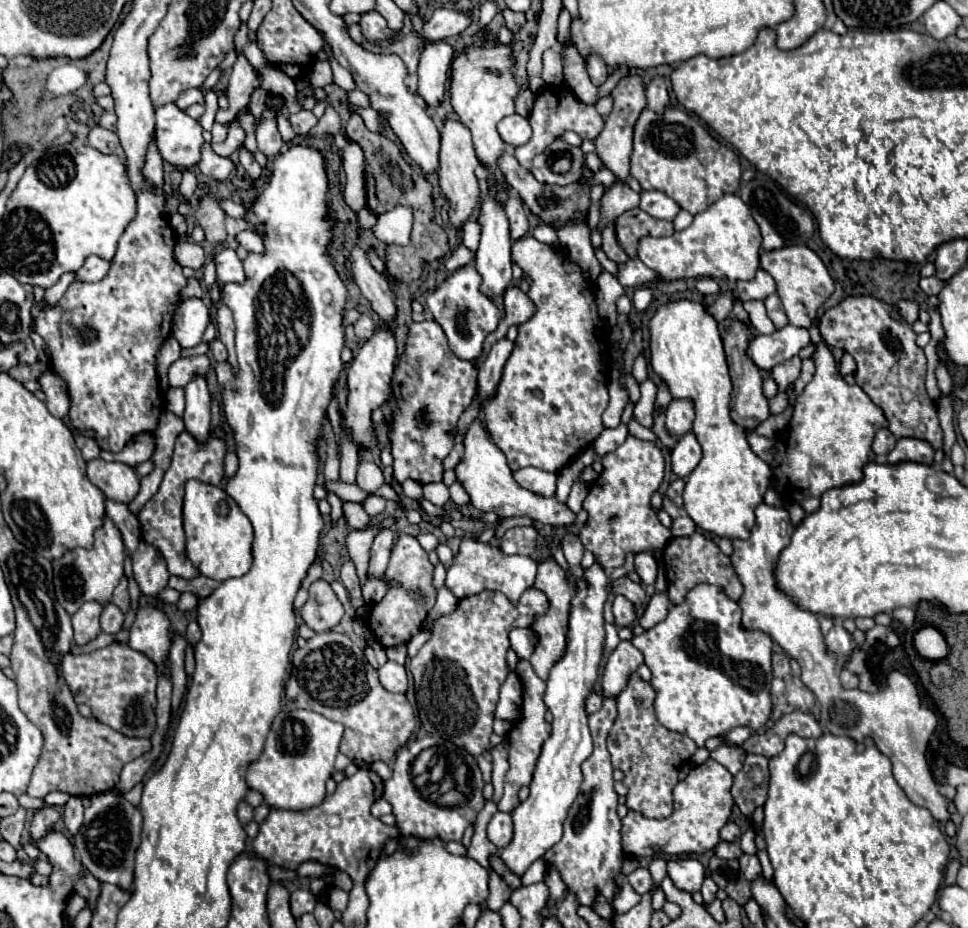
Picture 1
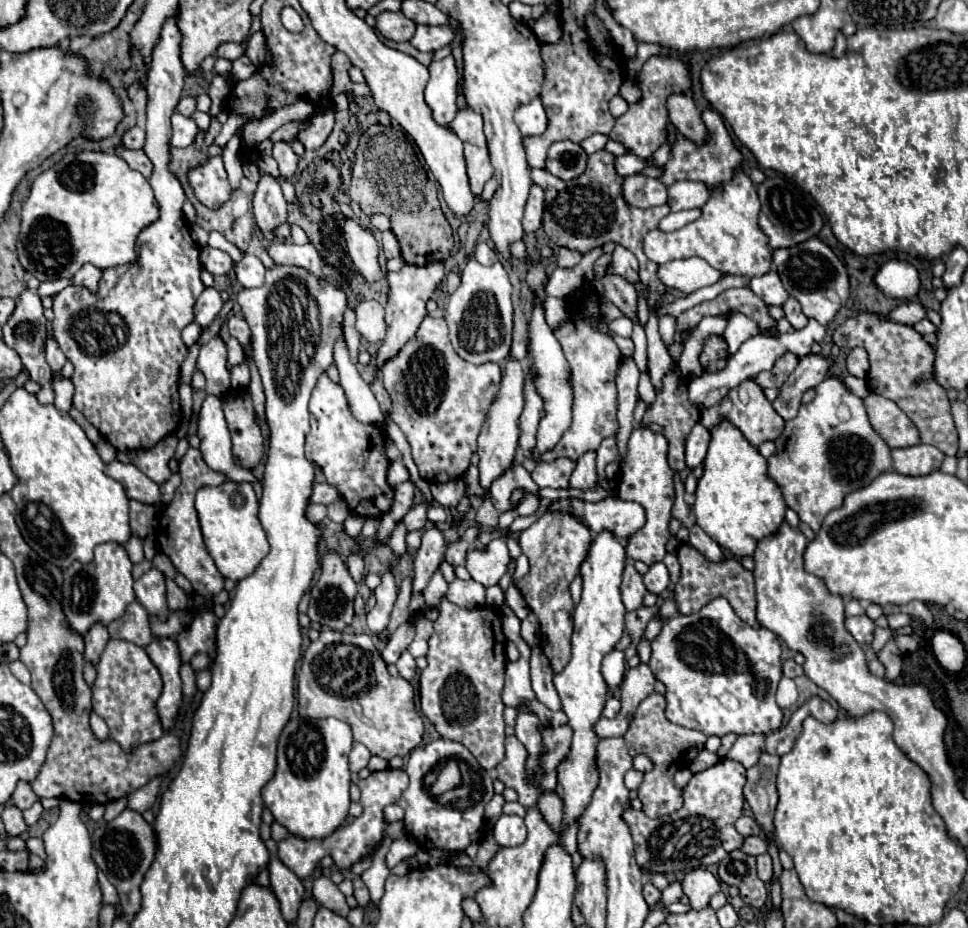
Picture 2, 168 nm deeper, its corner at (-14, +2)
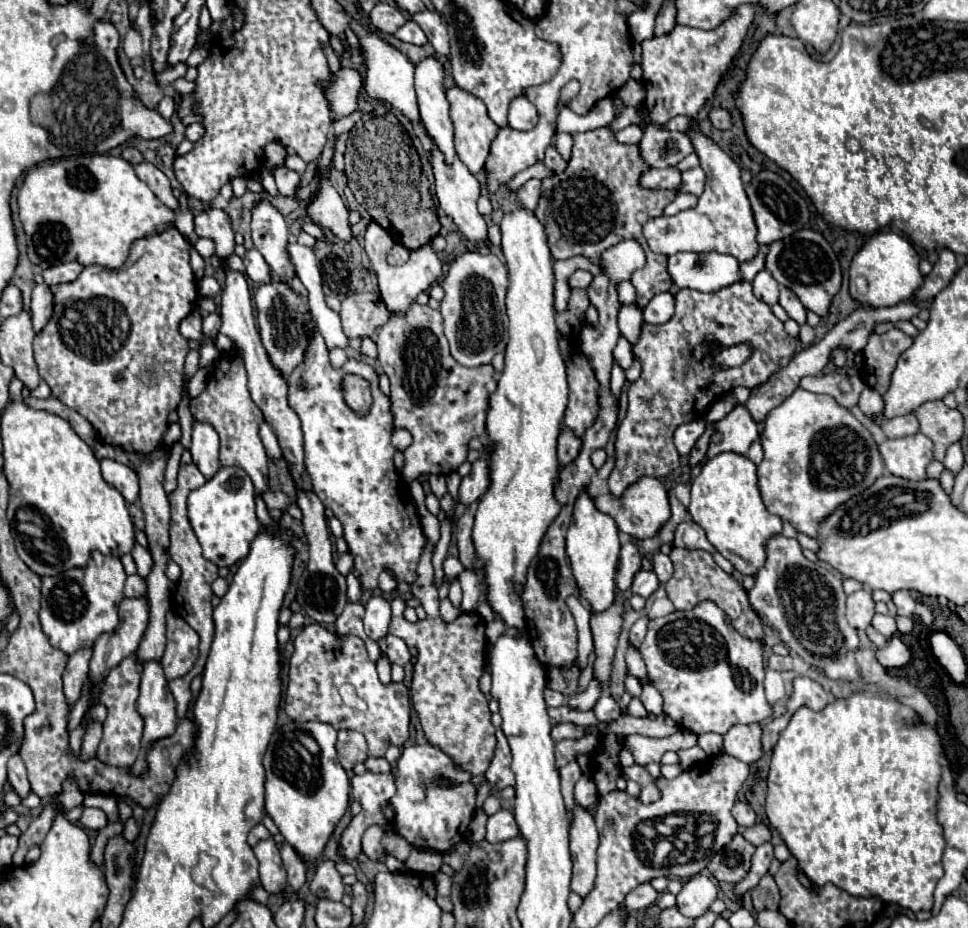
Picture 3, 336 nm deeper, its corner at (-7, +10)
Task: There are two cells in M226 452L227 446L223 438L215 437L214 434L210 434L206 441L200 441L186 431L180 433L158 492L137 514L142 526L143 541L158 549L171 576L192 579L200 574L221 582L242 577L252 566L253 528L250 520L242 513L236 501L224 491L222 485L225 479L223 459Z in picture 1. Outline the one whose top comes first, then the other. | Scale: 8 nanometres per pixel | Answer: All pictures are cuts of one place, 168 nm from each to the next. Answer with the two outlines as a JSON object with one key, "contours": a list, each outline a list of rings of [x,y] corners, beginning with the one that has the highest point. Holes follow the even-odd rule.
{"contours":[[[[183,431],[175,443],[171,463],[160,482],[158,492],[146,502],[137,514],[142,526],[143,541],[156,547],[166,561],[171,576],[192,579],[198,576],[198,571],[186,556],[185,532],[183,528],[183,501],[186,482],[191,480],[222,485],[225,479],[223,459],[227,452],[223,438],[210,434],[206,441],[195,439],[194,435]]],[[[186,482],[183,501],[186,556],[198,573],[215,581],[242,577],[252,566],[253,528],[223,485]]]]}

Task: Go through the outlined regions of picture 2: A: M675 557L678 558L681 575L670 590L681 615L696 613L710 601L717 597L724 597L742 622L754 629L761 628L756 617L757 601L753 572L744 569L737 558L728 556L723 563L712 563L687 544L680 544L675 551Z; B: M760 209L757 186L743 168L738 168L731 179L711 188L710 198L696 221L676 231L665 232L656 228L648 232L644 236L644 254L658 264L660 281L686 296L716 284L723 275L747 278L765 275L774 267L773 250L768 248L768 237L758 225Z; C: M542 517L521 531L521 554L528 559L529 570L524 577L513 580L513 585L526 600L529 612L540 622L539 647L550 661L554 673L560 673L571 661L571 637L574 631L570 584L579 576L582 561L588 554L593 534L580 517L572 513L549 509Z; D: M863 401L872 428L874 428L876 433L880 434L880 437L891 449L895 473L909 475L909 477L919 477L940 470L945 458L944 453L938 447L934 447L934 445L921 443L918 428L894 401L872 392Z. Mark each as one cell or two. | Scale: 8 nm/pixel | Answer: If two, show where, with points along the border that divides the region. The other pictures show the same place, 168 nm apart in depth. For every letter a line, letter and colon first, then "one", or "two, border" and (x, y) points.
A: one
B: two, border (658, 266), (670, 260), (687, 256), (699, 256), (723, 274)
C: one
D: two, border (920, 441), (918, 444), (891, 449)

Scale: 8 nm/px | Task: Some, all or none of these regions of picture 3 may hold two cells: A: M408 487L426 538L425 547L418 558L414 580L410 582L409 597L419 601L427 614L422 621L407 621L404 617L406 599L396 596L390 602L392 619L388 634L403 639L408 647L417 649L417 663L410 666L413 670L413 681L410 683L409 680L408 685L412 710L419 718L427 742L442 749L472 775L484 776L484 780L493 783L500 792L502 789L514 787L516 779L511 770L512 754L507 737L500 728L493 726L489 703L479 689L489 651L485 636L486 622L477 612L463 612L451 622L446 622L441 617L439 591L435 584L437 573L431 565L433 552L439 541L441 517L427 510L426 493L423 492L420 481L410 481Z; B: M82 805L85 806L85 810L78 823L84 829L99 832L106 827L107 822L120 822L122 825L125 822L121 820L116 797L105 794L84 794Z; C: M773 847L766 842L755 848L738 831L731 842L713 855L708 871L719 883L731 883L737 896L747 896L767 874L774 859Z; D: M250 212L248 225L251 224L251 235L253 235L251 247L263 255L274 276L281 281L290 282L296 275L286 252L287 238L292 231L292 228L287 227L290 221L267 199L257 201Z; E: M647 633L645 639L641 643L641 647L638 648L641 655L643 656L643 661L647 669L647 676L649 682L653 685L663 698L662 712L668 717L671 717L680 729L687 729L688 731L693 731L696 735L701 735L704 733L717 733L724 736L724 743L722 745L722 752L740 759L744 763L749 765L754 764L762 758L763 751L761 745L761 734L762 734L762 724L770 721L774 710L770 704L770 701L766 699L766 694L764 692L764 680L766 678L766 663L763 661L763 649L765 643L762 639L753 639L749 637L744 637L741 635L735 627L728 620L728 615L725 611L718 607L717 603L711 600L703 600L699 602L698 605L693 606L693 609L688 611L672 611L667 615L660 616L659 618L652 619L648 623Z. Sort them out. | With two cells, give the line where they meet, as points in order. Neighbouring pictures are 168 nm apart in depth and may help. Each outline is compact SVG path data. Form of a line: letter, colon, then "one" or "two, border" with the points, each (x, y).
A: two, border (496, 728), (494, 731), (494, 753), (484, 775)
B: two, border (85, 806), (100, 808), (105, 813), (108, 821)
C: two, border (755, 848), (752, 852), (748, 872), (733, 885)
D: one
E: two, border (760, 725), (756, 722), (735, 724), (724, 736)

